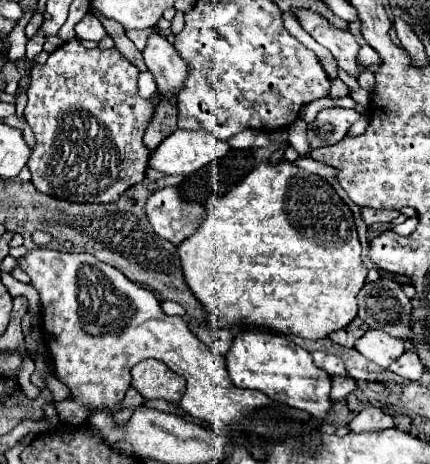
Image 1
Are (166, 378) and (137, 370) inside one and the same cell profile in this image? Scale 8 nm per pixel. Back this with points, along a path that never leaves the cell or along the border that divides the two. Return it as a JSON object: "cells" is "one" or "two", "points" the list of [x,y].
{"cells":"one","points":[[143,365]]}

